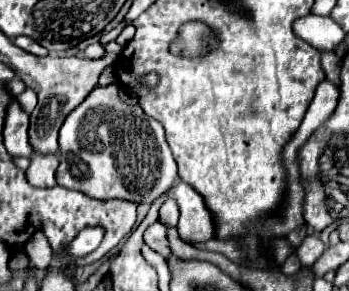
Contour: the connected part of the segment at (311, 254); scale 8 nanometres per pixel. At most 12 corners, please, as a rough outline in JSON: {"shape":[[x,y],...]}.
{"shape":[[308,235],[297,249],[303,266],[311,266],[326,245]]}

